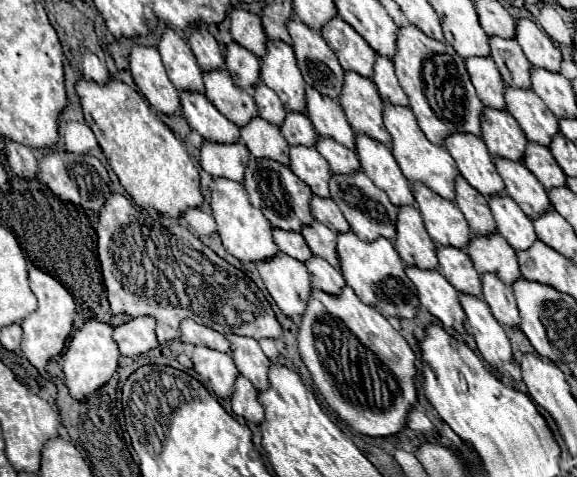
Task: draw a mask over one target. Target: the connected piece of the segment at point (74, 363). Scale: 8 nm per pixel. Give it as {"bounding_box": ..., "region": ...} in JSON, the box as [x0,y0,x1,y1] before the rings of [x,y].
{"bounding_box":[63,318,119,398],"region":[[[89,318],[79,332],[71,336],[71,342],[63,354],[63,372],[65,372],[65,384],[71,392],[73,398],[83,398],[89,392],[95,392],[99,386],[103,386],[117,370],[117,360],[119,360],[119,348],[117,342],[113,340],[113,326]]]}

